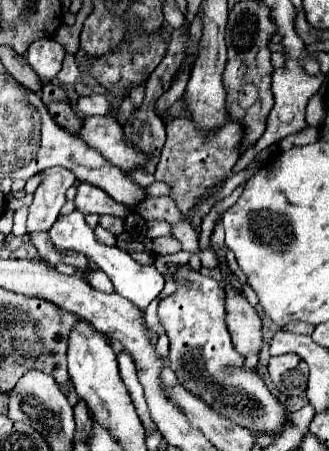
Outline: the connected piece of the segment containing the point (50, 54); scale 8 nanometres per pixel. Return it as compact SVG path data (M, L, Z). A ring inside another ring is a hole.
M43 37L43 39L33 41L33 45L27 49L25 57L27 57L29 65L33 67L33 71L43 81L53 81L55 75L61 71L65 49L53 37Z

